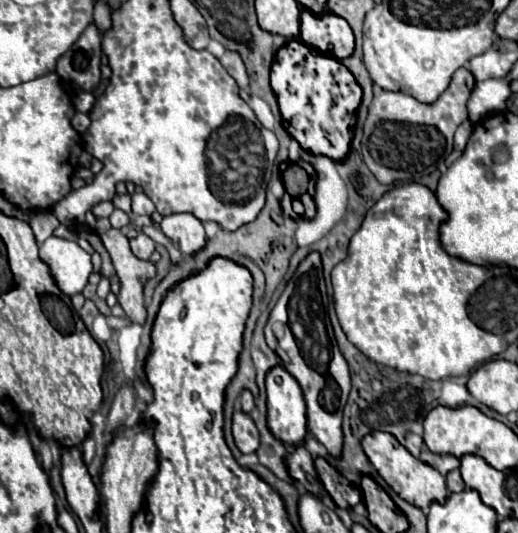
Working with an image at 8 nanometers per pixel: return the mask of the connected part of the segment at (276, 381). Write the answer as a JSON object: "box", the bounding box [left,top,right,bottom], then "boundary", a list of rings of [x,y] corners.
{"box":[266,365,306,447],"boundary":[[[276,365],[266,375],[268,395],[268,429],[272,435],[292,447],[304,445],[306,431],[306,405],[298,381]]]}

